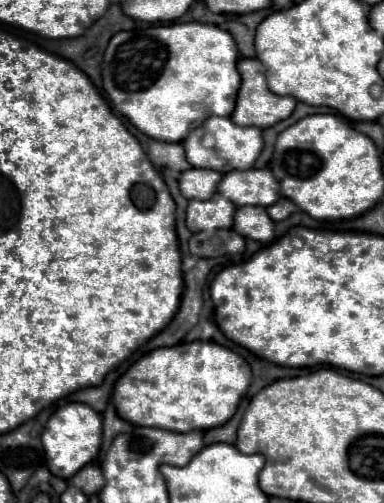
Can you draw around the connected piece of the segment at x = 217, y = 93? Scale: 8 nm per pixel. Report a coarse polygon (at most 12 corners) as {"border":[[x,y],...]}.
{"border":[[201,22],[119,32],[101,72],[159,142],[241,84],[233,36]]}

